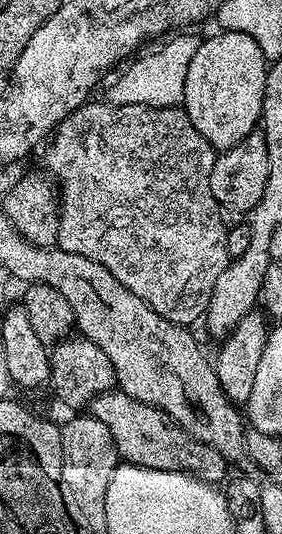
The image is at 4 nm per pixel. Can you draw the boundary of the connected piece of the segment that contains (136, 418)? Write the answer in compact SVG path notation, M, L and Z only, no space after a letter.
M115 389L93 399L88 411L96 417L96 421L104 421L104 425L108 425L112 441L116 441L119 460L148 469L184 471L187 475L215 485L227 482L228 464L225 457L216 449L212 449L209 443L193 439L179 423L169 419L160 409L144 405Z

